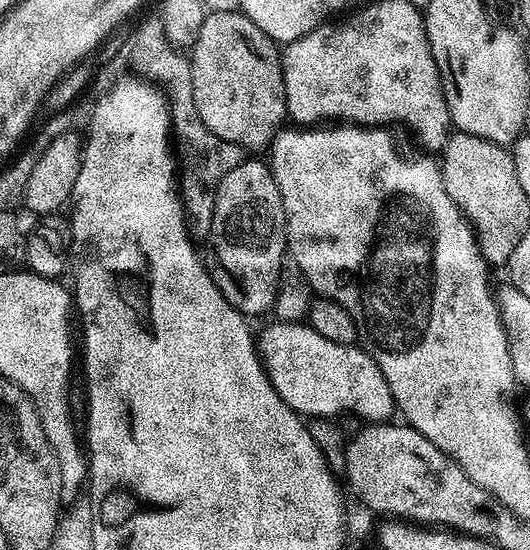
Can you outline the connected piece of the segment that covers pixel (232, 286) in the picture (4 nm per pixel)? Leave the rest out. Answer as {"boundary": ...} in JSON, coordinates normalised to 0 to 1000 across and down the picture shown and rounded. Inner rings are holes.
{"boundary":[[[462,289],[447,304],[440,304],[440,311],[432,311],[432,318],[425,318],[425,325],[417,325],[413,345],[409,347],[409,369],[402,384],[402,405],[398,407],[394,436],[398,436],[400,449],[406,451],[406,475],[413,480],[413,484],[404,484],[398,489],[398,505],[409,515],[417,536],[425,536],[425,544],[432,544],[436,556],[468,578],[479,580],[487,569],[496,569],[502,562],[506,567],[517,556],[519,538],[526,527],[526,495],[534,491],[538,480],[538,462],[542,460],[542,393],[530,369],[530,347],[523,347],[523,333],[511,316],[511,302],[502,291],[474,293],[474,289]]]}

